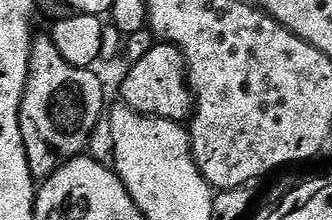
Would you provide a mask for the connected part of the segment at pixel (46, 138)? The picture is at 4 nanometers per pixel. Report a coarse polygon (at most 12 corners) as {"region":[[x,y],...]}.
{"region":[[33,37],[20,127],[33,179],[88,150],[95,69]]}

